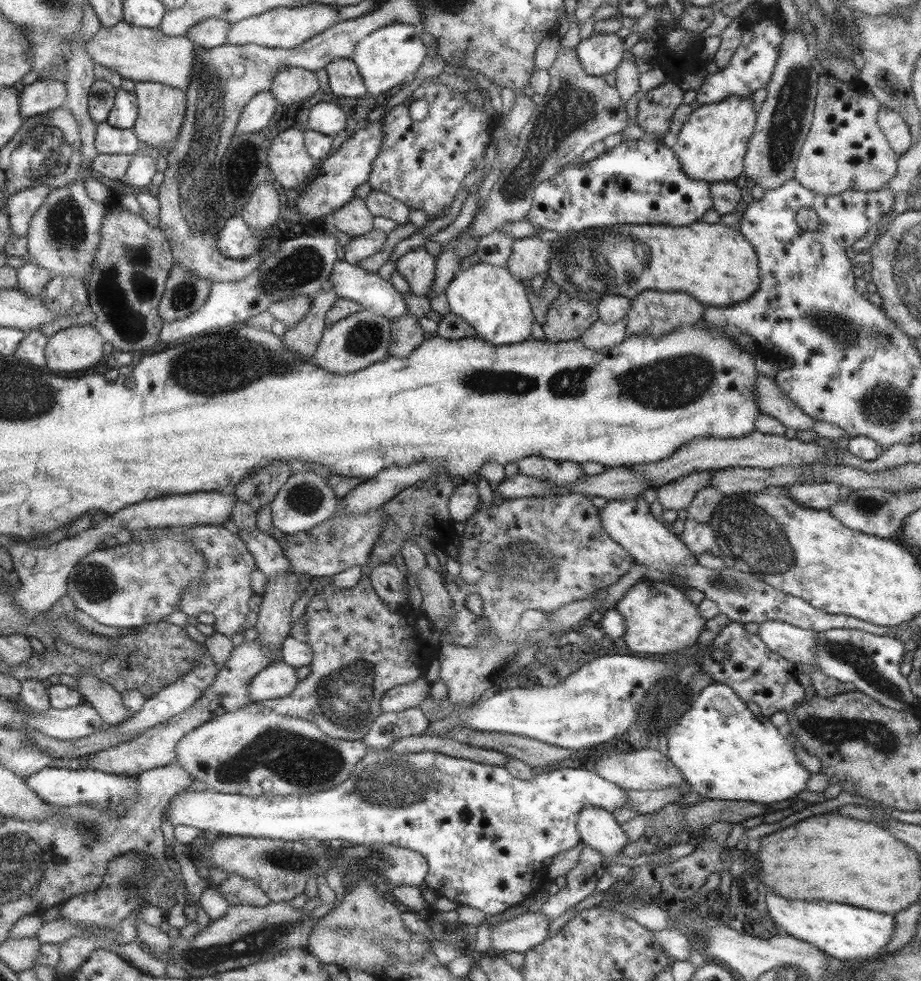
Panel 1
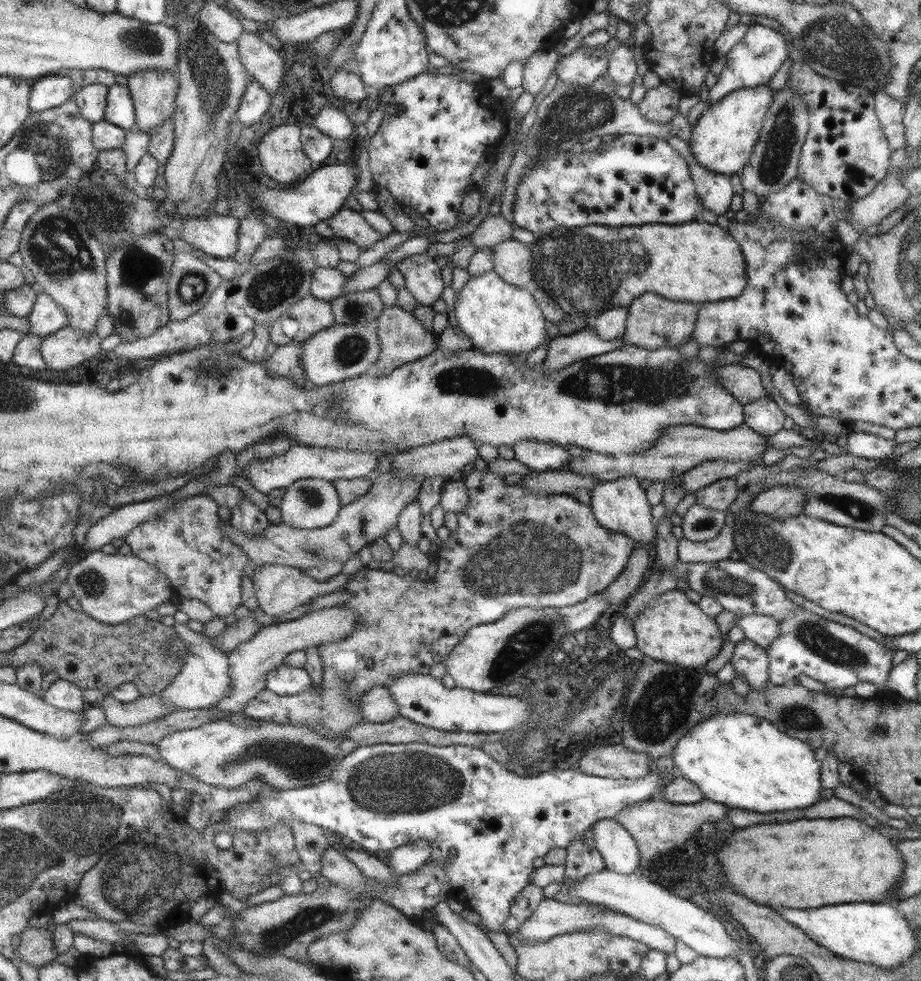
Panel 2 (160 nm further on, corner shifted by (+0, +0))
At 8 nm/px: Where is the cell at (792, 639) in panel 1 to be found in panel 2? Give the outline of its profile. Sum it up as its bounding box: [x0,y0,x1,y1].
[735,614,779,648]

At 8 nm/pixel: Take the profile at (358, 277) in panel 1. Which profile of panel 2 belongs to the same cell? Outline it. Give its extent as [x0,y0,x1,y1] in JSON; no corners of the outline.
[308,267,349,302]

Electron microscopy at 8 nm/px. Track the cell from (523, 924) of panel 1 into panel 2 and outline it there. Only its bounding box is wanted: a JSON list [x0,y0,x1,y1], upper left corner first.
[513,899,675,954]

